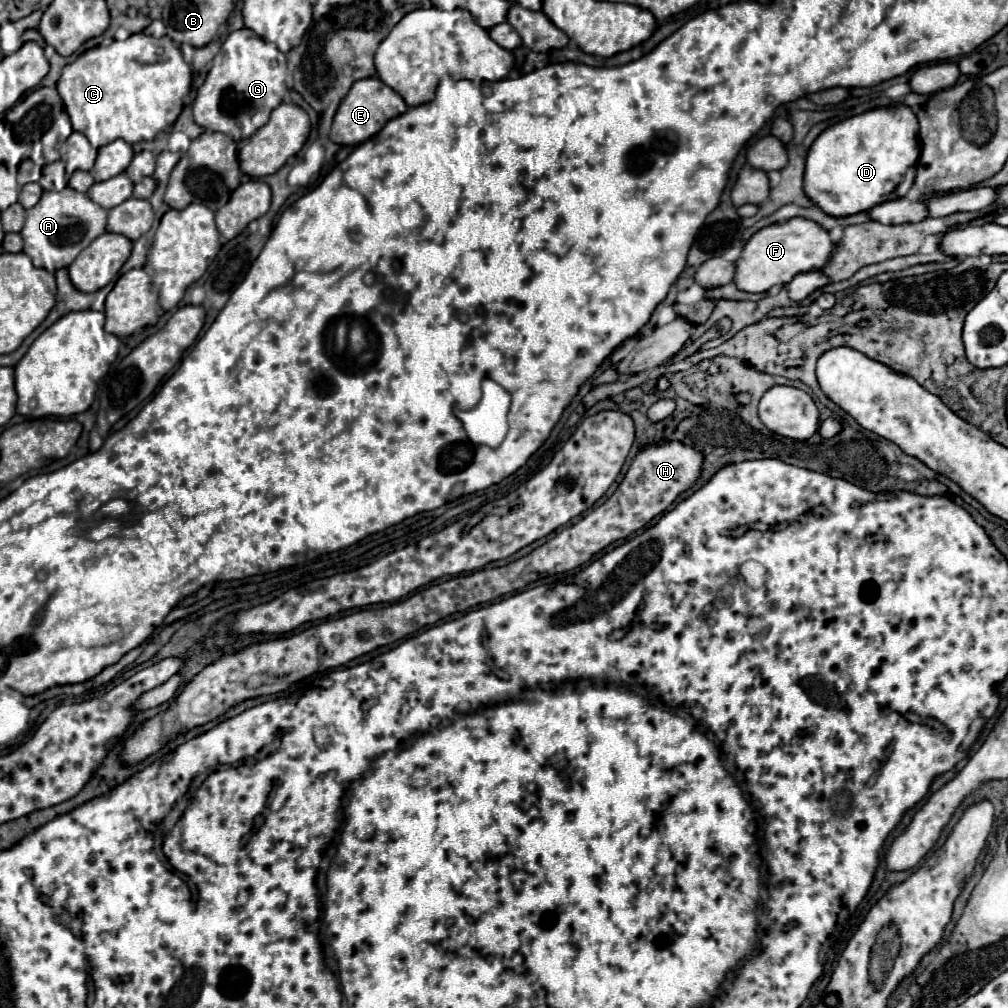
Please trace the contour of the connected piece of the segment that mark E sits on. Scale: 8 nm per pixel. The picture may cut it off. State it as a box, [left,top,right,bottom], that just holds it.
[330,76,408,146]

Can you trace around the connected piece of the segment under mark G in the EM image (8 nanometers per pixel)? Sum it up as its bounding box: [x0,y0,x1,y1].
[194,30,288,142]

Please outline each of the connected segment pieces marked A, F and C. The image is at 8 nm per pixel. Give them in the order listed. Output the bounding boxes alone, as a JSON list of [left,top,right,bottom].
[[20,186,108,272],[734,216,836,294],[56,31,192,148]]

